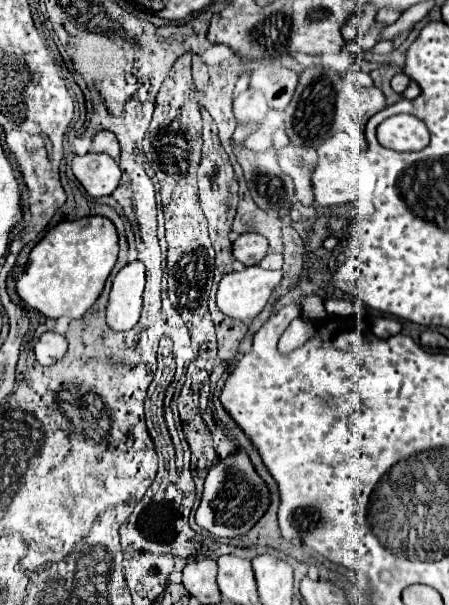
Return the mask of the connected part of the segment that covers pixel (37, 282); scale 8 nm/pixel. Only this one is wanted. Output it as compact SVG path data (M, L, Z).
M105 216L65 220L51 228L31 250L29 266L17 280L17 294L49 318L81 318L99 298L117 262L117 230Z

